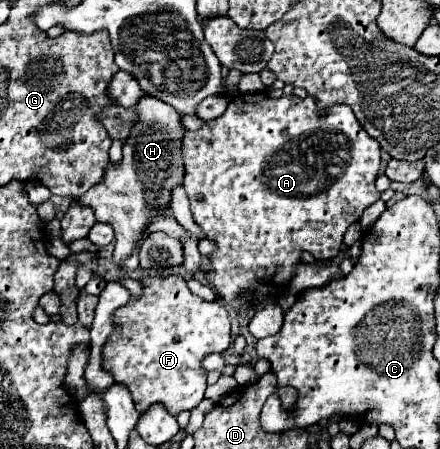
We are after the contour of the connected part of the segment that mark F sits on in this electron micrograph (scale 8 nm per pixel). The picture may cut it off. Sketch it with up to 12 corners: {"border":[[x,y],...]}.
{"border":[[149,276],[113,314],[103,368],[139,414],[203,400],[231,346],[217,300]]}

